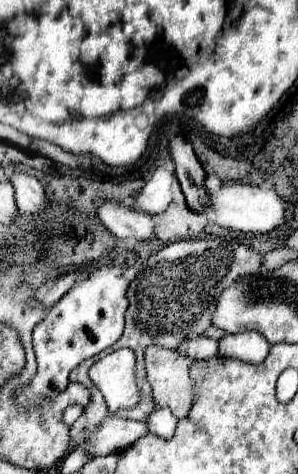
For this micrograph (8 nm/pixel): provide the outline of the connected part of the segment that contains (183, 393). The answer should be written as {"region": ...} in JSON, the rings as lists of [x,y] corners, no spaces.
{"region":[[[159,346],[145,350],[145,370],[153,390],[153,402],[157,408],[169,408],[175,418],[185,418],[193,400],[189,364],[191,360],[173,350]]]}

